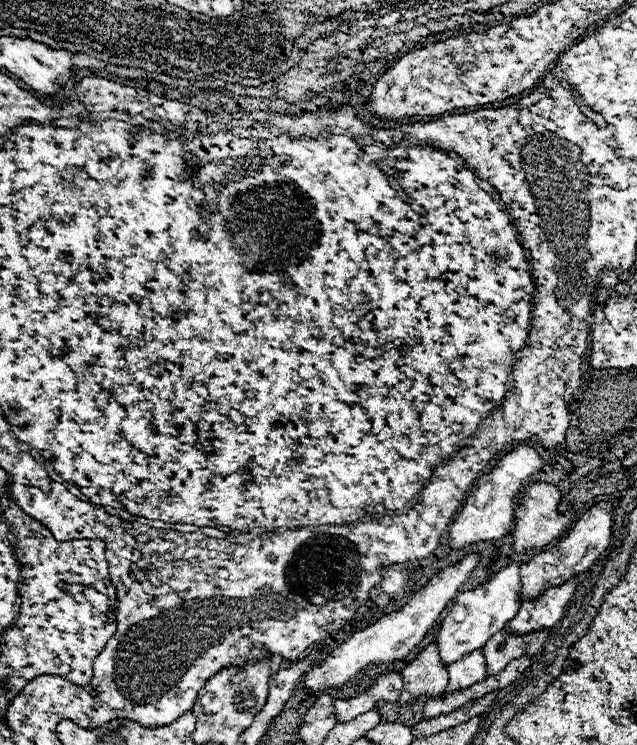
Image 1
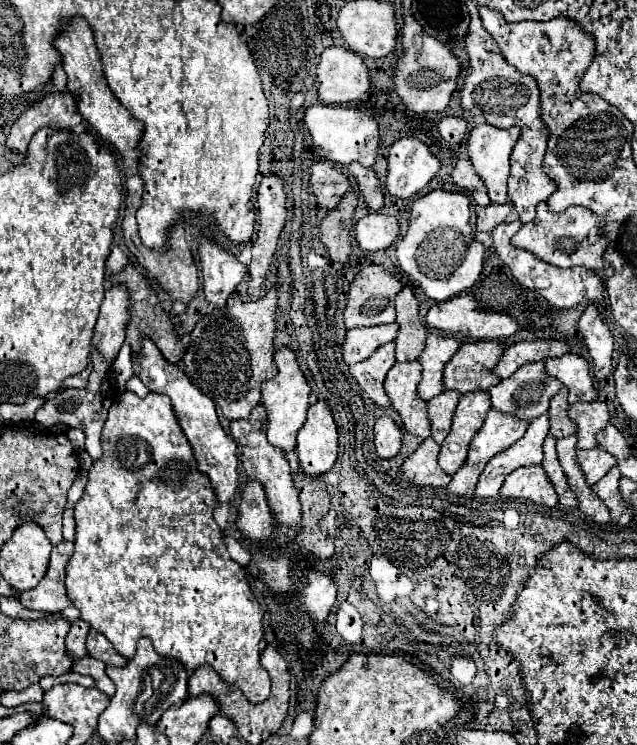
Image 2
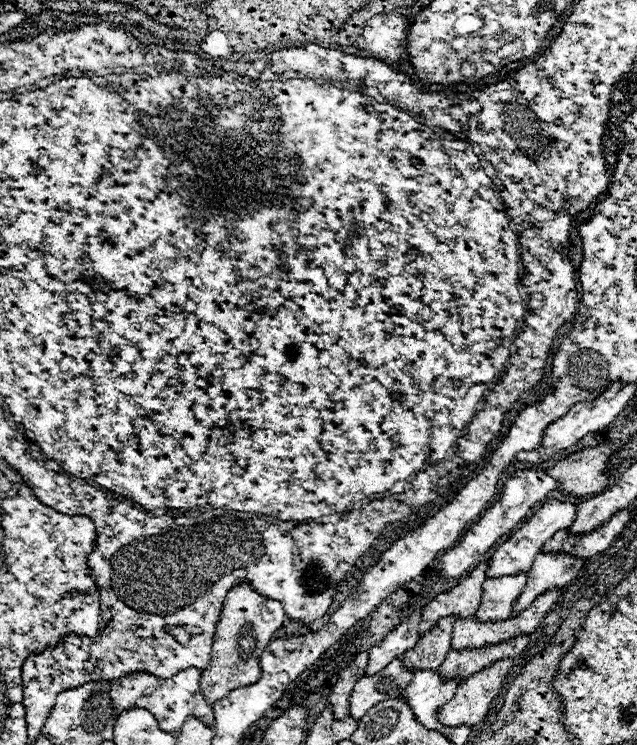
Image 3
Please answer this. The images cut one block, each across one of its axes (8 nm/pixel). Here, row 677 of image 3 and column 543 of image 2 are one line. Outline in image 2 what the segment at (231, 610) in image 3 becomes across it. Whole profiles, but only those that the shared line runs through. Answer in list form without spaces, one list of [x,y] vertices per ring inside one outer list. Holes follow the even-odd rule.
[[[540,202],[536,208],[536,218],[524,224],[512,236],[512,246],[524,248],[536,254],[540,260],[560,268],[584,266],[588,270],[600,270],[600,268],[608,268],[608,264],[602,258],[606,250],[606,240],[602,238],[602,224],[604,224],[602,218],[580,206],[572,206],[562,214],[550,214],[546,202]]]

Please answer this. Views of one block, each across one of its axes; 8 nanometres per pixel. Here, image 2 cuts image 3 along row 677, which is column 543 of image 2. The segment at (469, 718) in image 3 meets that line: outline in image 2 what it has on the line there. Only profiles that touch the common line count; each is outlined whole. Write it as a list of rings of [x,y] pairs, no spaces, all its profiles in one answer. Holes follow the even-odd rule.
[[[526,466],[526,468],[518,468],[514,470],[502,484],[500,490],[502,498],[526,498],[534,504],[540,506],[556,506],[558,496],[546,476],[546,472],[542,470],[542,466]]]

